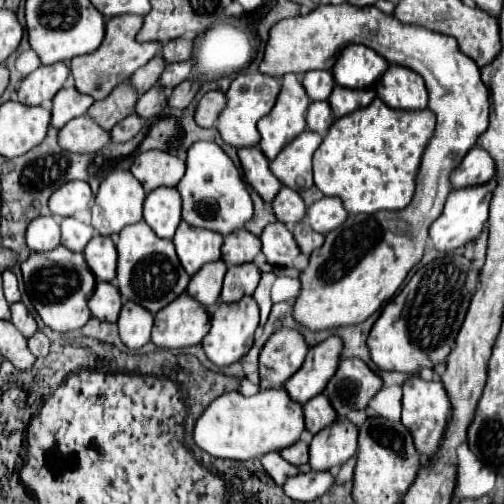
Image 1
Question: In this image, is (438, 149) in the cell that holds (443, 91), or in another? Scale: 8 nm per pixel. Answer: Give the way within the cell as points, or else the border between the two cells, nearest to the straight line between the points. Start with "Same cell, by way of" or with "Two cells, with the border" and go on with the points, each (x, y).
Same cell, by way of (433, 98), (449, 122)

